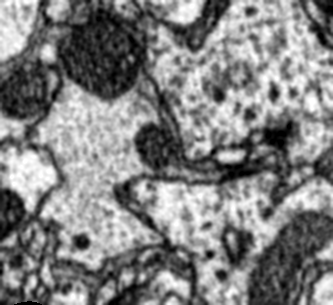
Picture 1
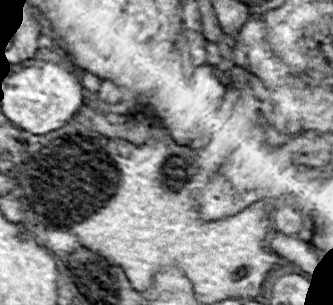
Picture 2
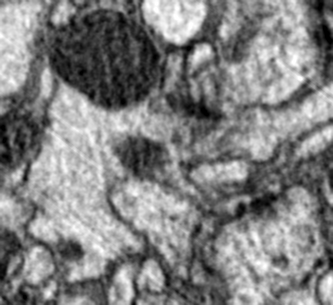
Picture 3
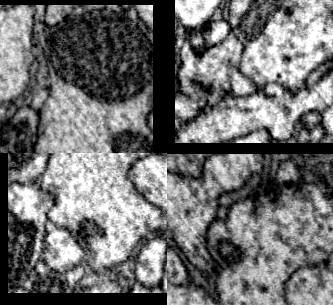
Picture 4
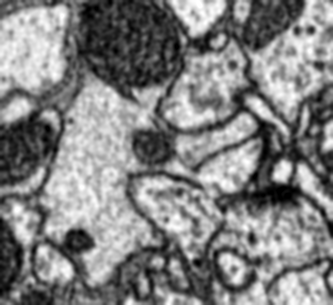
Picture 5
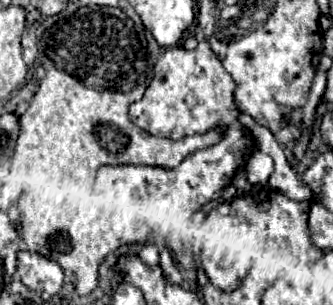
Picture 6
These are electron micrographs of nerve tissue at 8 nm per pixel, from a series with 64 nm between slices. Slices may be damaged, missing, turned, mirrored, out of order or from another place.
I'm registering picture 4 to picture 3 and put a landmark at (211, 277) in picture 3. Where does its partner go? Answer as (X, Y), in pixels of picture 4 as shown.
(229, 268)

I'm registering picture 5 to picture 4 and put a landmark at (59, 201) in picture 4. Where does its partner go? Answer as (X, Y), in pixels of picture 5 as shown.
(58, 215)

